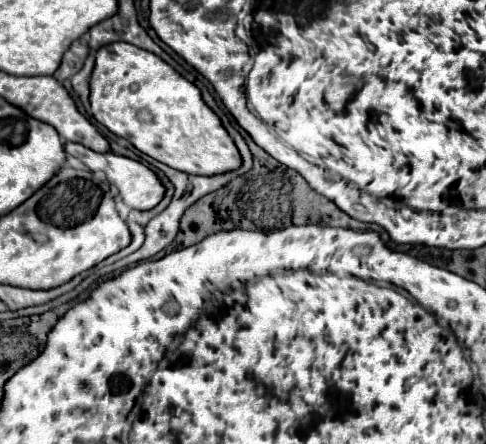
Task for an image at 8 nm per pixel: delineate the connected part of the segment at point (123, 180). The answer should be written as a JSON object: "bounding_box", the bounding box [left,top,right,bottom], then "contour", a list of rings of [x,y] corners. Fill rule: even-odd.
{"bounding_box":[64,142,164,210],"contour":[[[64,142],[64,150],[66,154],[78,158],[80,162],[84,162],[92,172],[104,172],[108,182],[114,184],[122,196],[122,200],[130,206],[130,208],[136,208],[136,210],[150,210],[154,208],[162,196],[164,196],[164,186],[160,184],[160,180],[156,178],[156,174],[152,170],[148,170],[144,164],[132,160],[132,158],[126,158],[126,156],[120,156],[120,154],[114,154],[114,152],[94,152],[82,144],[76,144],[76,142]]]}

